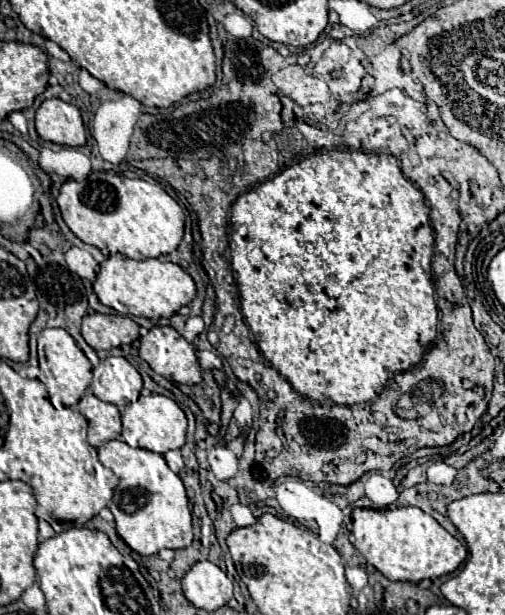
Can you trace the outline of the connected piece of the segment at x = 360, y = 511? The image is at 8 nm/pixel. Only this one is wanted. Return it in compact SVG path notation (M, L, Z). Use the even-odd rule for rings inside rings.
M399 506L399 508L383 508L383 510L369 510L369 508L355 508L353 510L353 536L355 548L365 556L369 564L373 564L385 578L389 580L407 580L407 582L421 582L423 578L439 578L451 574L459 568L459 564L467 558L467 548L453 538L439 522L425 514L415 506Z

